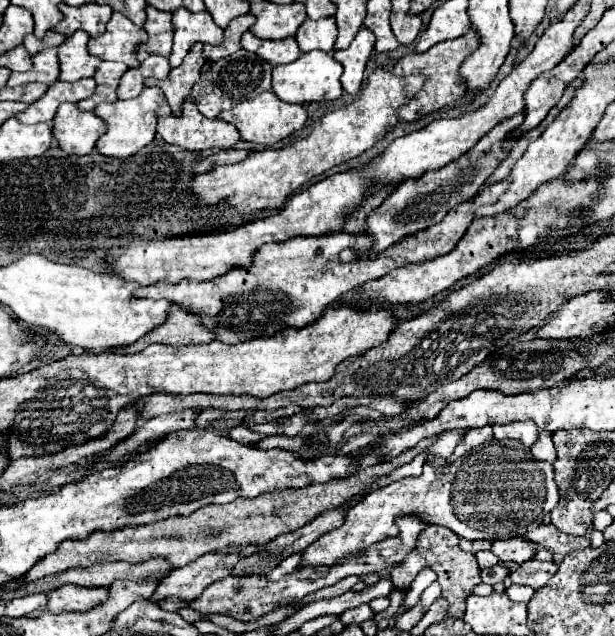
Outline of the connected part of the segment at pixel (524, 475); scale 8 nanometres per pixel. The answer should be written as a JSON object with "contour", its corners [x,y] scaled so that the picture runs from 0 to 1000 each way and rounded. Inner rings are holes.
{"contour":[[[800,690],[777,703],[777,709],[754,715],[745,728],[732,728],[722,737],[706,737],[693,728],[683,750],[660,750],[595,778],[589,791],[566,800],[550,832],[533,835],[494,866],[488,895],[501,888],[537,892],[556,876],[582,873],[585,863],[598,863],[605,854],[647,841],[644,816],[654,810],[680,810],[696,825],[728,829],[745,844],[767,851],[849,844],[885,819],[907,785],[911,778],[894,728],[872,725],[849,697],[810,697],[810,690]]]}

